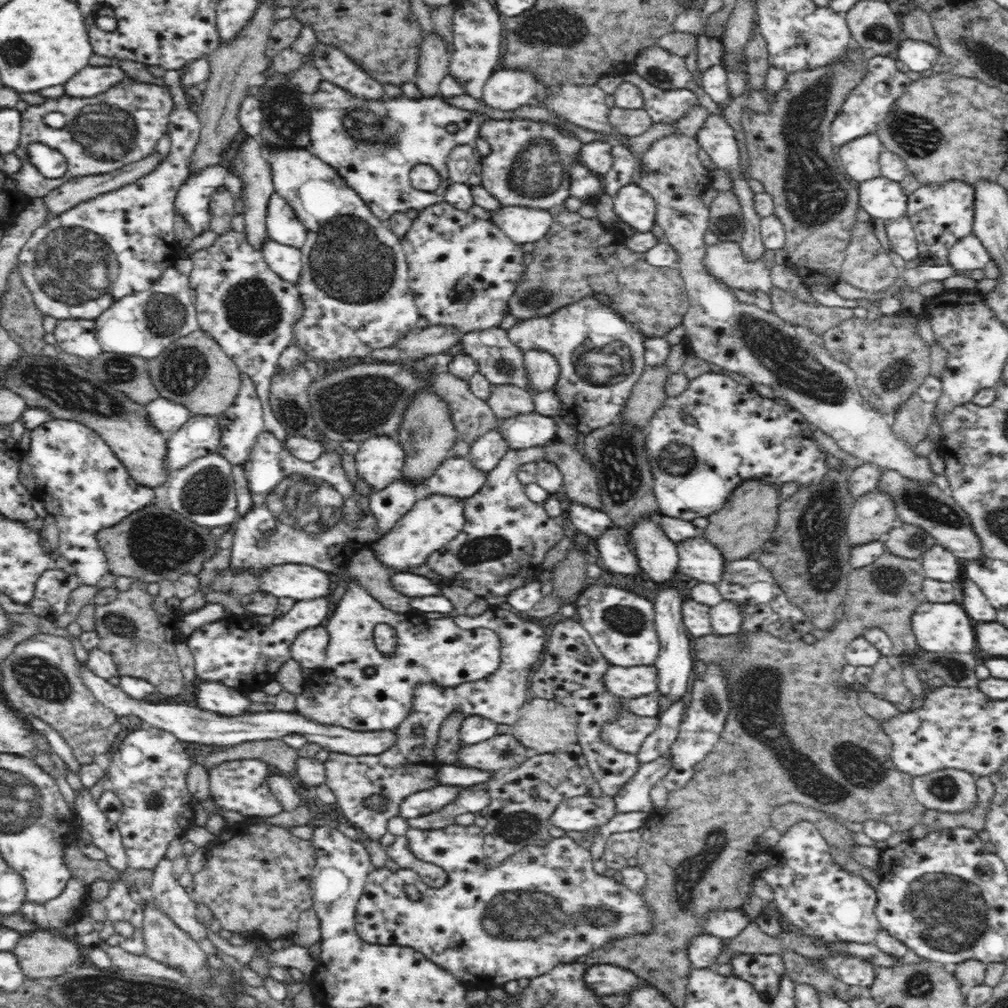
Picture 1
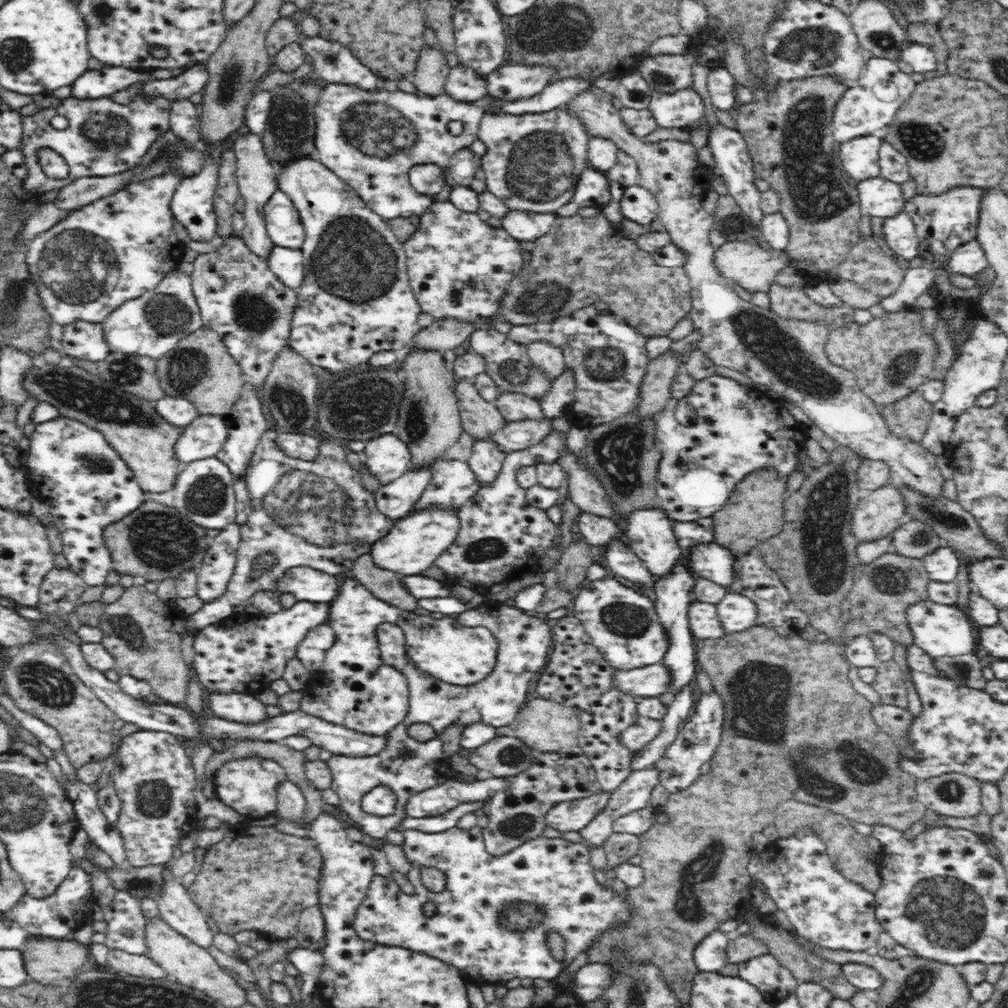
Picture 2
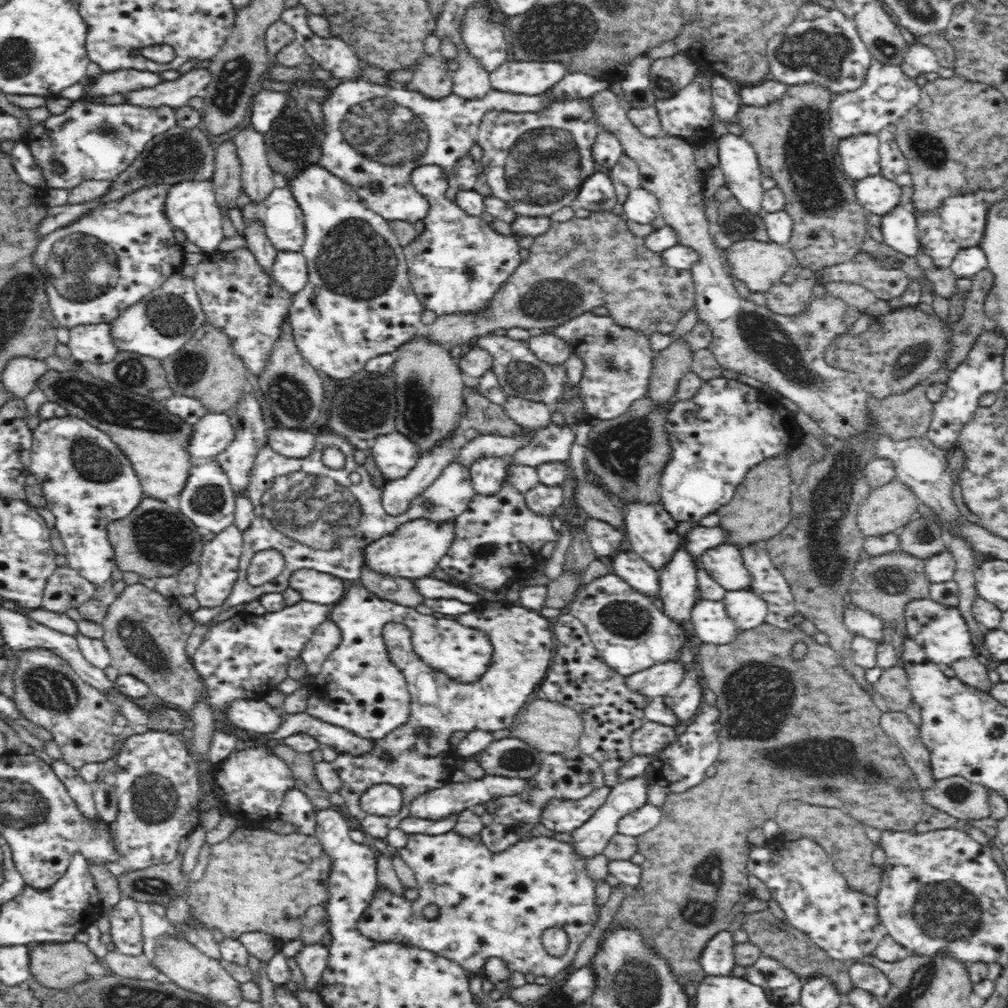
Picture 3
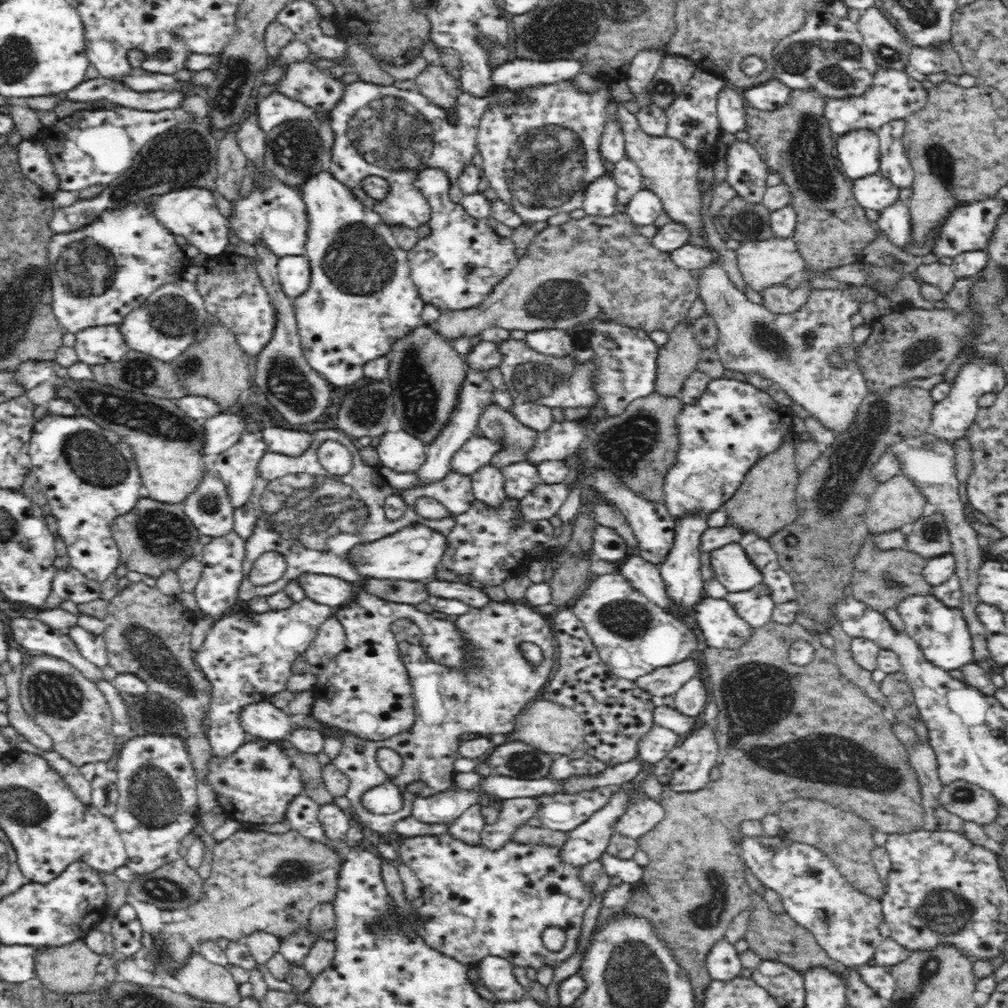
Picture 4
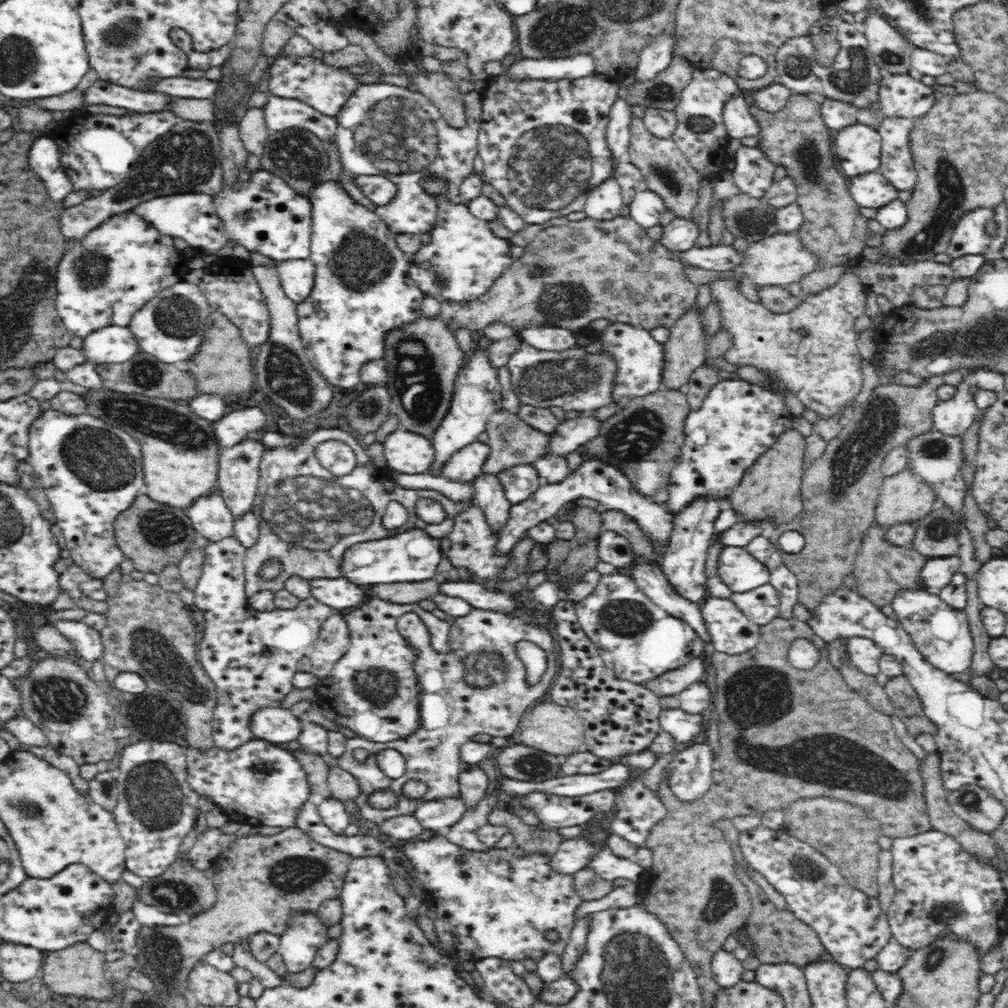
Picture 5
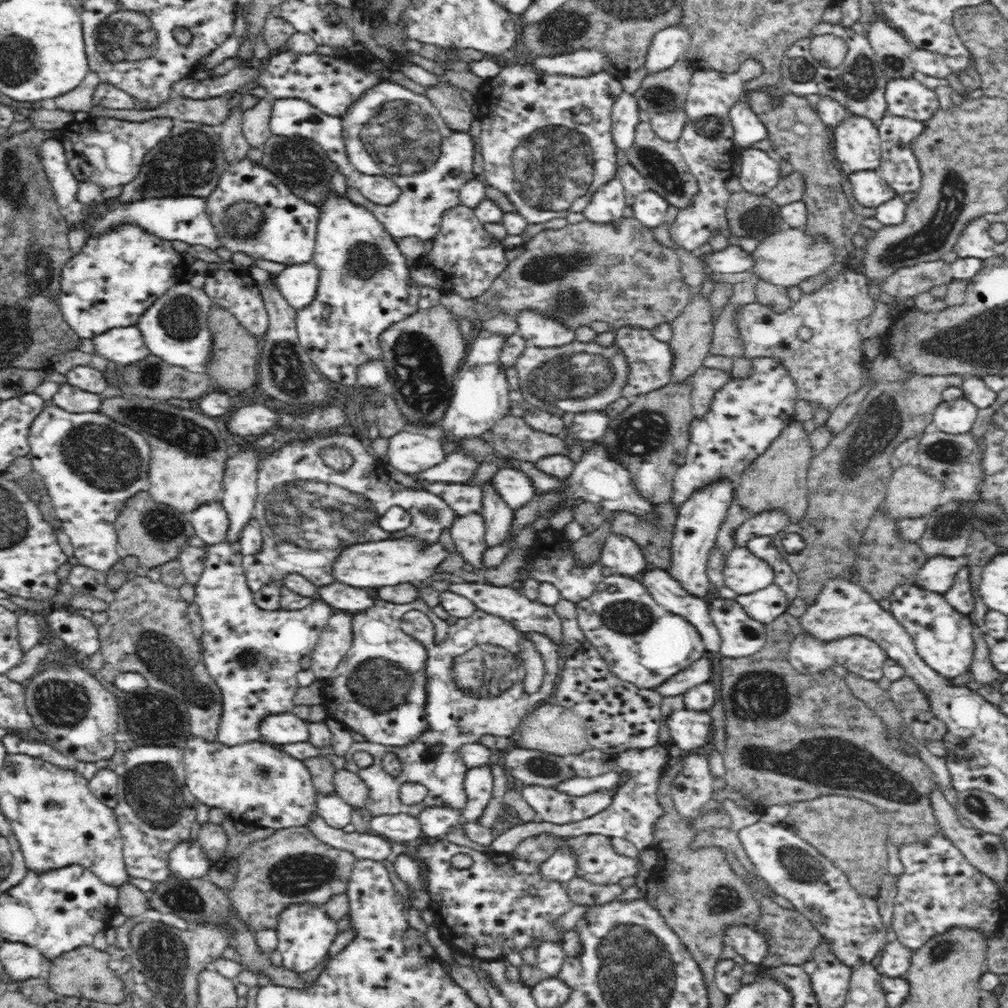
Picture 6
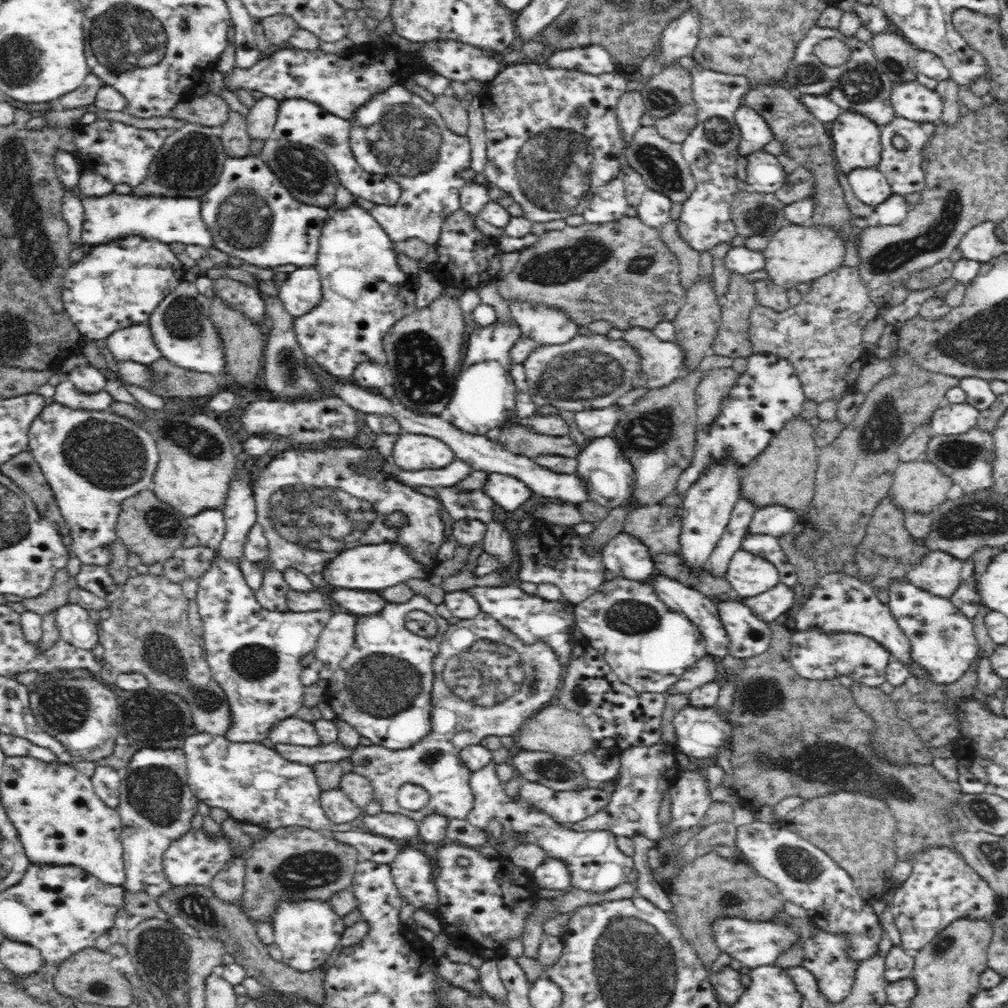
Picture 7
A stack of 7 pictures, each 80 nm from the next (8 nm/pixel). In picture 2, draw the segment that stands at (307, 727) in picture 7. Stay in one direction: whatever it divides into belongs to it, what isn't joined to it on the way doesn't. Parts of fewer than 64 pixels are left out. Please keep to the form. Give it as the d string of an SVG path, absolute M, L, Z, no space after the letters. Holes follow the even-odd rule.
M205 693L204 704L208 712L217 718L240 724L264 724L268 716L267 706L260 700L244 694L209 695Z

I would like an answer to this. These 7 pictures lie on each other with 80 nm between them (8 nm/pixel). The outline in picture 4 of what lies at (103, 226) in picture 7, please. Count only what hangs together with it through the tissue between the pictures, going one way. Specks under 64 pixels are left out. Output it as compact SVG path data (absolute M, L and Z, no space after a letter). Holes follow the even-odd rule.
M205 188L174 190L174 192L151 198L147 205L160 227L165 228L170 234L184 236L187 244L196 246L209 258L222 255L225 252L229 243L228 232L230 232L228 219L220 212L220 205L209 190Z

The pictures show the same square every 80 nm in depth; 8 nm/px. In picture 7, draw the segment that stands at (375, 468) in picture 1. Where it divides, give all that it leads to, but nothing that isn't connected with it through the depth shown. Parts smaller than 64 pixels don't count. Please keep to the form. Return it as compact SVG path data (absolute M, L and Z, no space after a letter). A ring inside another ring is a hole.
M399 434L391 460L410 471L446 468L456 462L455 452L443 441L431 436Z

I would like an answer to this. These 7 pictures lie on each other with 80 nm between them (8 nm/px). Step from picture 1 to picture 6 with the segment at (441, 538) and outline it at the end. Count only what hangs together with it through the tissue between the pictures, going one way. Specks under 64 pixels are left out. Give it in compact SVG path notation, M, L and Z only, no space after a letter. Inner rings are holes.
M389 539L382 542L368 542L368 544L356 544L352 548L346 548L332 566L332 576L336 582L354 586L354 588L382 588L382 586L396 586L402 582L412 580L426 580L435 573L435 569L448 558L448 550L442 544L434 544L432 547L425 545L418 540Z

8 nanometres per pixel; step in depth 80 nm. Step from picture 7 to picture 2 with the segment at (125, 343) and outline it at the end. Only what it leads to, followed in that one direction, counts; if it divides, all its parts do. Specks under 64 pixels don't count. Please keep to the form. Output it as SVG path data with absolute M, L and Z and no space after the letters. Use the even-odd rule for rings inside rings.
M76 322L62 326L62 330L63 336L60 342L64 355L100 362L106 360L111 353L102 323Z

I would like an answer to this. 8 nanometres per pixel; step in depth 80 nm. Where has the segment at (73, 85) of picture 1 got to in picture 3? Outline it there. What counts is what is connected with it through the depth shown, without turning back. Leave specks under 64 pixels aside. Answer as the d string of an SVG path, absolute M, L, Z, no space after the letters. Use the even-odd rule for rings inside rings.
M132 68L124 71L117 71L110 75L104 72L98 76L98 82L94 86L96 96L110 96L116 92L130 92L144 90L144 88L154 88L164 84L166 80L160 74L154 72L137 70Z

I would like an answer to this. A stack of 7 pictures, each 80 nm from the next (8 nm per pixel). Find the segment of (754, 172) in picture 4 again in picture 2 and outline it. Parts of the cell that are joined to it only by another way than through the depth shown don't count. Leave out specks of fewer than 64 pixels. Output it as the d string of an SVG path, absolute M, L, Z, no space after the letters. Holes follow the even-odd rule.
M721 123L710 129L708 136L708 147L710 147L714 160L714 174L721 176L725 188L738 203L742 212L750 220L751 224L760 227L760 222L764 218L764 211L760 208L761 192L756 182L760 179L754 173L754 161L752 160L751 149L747 147L742 134L736 129L730 129Z

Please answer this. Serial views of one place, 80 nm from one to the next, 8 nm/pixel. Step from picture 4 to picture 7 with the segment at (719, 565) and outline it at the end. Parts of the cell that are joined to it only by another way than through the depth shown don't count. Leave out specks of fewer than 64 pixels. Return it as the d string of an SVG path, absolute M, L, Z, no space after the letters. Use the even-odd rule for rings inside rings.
M742 550L730 560L725 574L732 584L733 595L743 598L758 596L781 583L775 564Z

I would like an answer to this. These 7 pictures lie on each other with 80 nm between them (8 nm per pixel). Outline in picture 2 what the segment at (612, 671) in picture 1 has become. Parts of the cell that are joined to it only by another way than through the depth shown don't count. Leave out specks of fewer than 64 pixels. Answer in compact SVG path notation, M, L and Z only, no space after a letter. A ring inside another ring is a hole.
M664 663L636 668L628 672L617 671L615 683L627 693L637 697L658 697L672 691L674 675Z

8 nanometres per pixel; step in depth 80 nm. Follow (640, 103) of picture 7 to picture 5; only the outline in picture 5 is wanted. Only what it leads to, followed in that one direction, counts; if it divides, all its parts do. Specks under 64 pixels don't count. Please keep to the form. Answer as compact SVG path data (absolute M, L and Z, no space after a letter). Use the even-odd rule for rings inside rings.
M618 97L613 102L607 126L607 142L614 158L629 153L631 144L630 128L634 116L632 105L628 103L628 100Z

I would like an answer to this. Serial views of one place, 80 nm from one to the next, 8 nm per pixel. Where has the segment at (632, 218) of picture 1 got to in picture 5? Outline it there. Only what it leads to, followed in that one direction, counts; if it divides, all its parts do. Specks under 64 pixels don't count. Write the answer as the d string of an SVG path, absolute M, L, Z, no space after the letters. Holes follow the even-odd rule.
M646 188L634 194L633 200L629 204L629 216L645 229L652 228L652 226L660 224L660 218L667 209L664 199Z

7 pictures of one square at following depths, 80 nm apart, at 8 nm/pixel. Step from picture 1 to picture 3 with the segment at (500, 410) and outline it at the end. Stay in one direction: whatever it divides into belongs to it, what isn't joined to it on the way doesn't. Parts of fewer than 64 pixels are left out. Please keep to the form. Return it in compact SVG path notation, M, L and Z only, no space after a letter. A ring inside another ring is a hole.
M508 396L502 407L508 416L523 428L542 429L551 422L548 405L542 402L524 400L518 396Z

